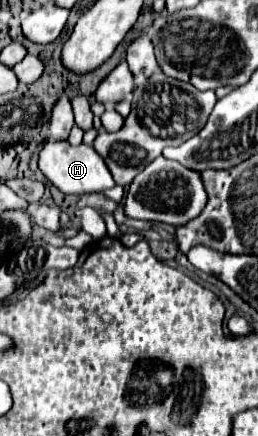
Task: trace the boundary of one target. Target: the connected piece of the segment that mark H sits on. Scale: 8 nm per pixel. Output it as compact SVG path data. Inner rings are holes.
M68 141L62 143L46 143L40 151L38 167L44 173L44 177L54 183L62 193L66 195L84 195L84 193L102 193L110 187L114 187L114 179L104 163L104 159L92 149L92 145L76 145L72 147Z

